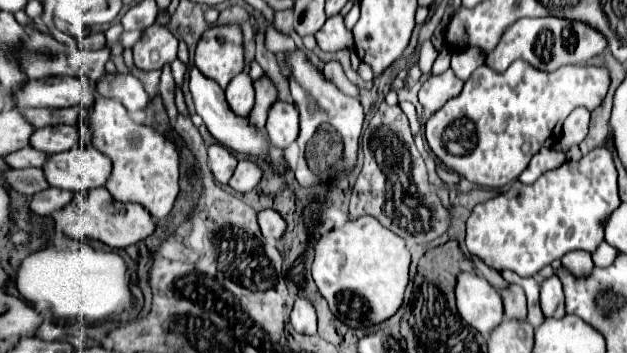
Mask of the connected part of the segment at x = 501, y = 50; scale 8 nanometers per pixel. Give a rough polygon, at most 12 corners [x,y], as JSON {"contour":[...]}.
{"contour":[[523,18],[487,64],[553,72],[601,54],[603,34],[561,18]]}

